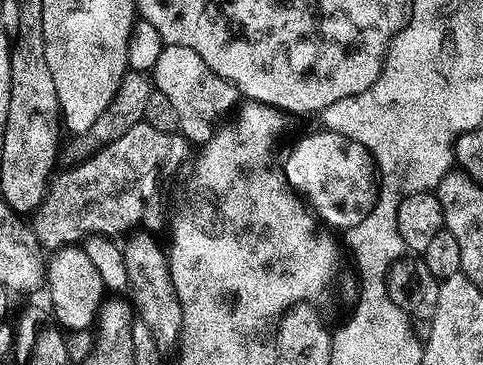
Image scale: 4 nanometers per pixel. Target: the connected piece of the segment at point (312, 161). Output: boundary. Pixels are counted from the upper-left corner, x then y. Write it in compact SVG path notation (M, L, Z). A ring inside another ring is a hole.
M316 129L305 135L285 155L285 180L326 228L359 225L377 204L375 165L364 145L334 131ZM329 226L329 227L328 227Z

